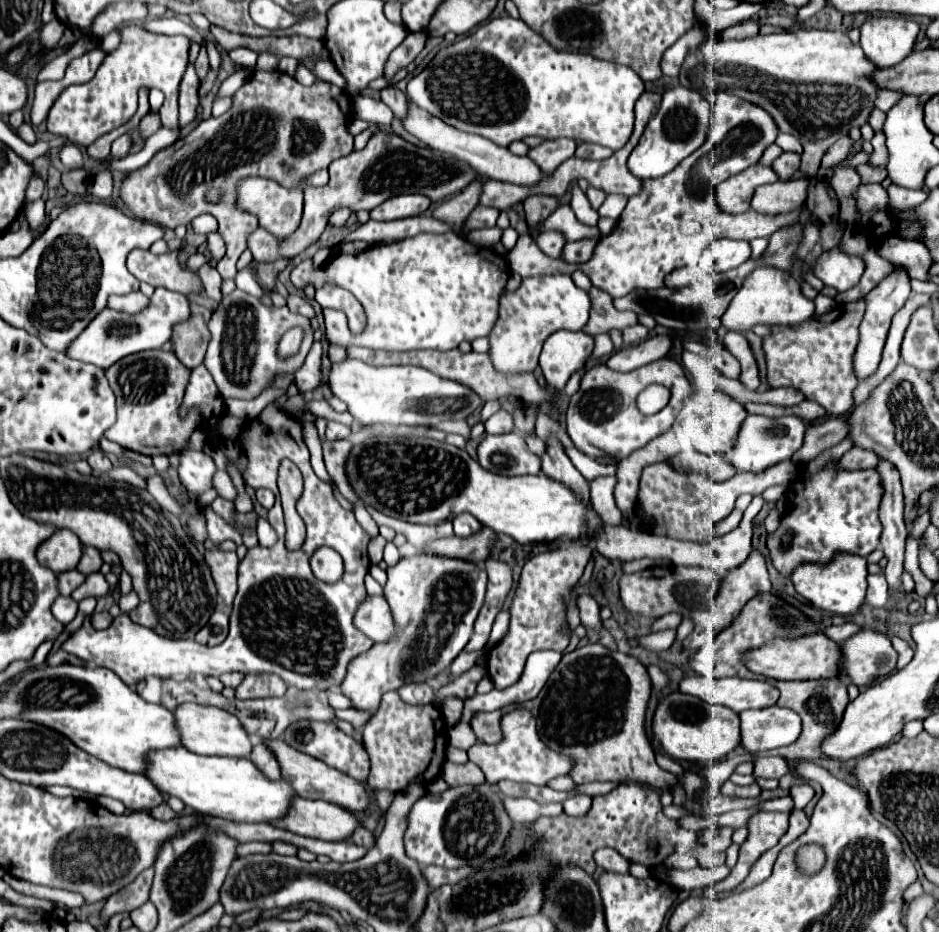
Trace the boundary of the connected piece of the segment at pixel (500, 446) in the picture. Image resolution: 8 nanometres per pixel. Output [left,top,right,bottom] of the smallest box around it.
[478,433,540,475]

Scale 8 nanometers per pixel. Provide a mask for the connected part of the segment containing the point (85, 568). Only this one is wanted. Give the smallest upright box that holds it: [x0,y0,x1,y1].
[78,547,102,573]

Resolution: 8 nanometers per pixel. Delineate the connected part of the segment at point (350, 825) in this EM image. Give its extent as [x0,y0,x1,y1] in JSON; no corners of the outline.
[272,797,364,841]

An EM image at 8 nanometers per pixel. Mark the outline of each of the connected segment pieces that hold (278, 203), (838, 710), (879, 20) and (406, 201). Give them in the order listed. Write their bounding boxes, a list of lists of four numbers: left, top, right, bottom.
[[238,169,328,237],[766,679,848,761],[860,15,920,67],[370,195,430,221]]

